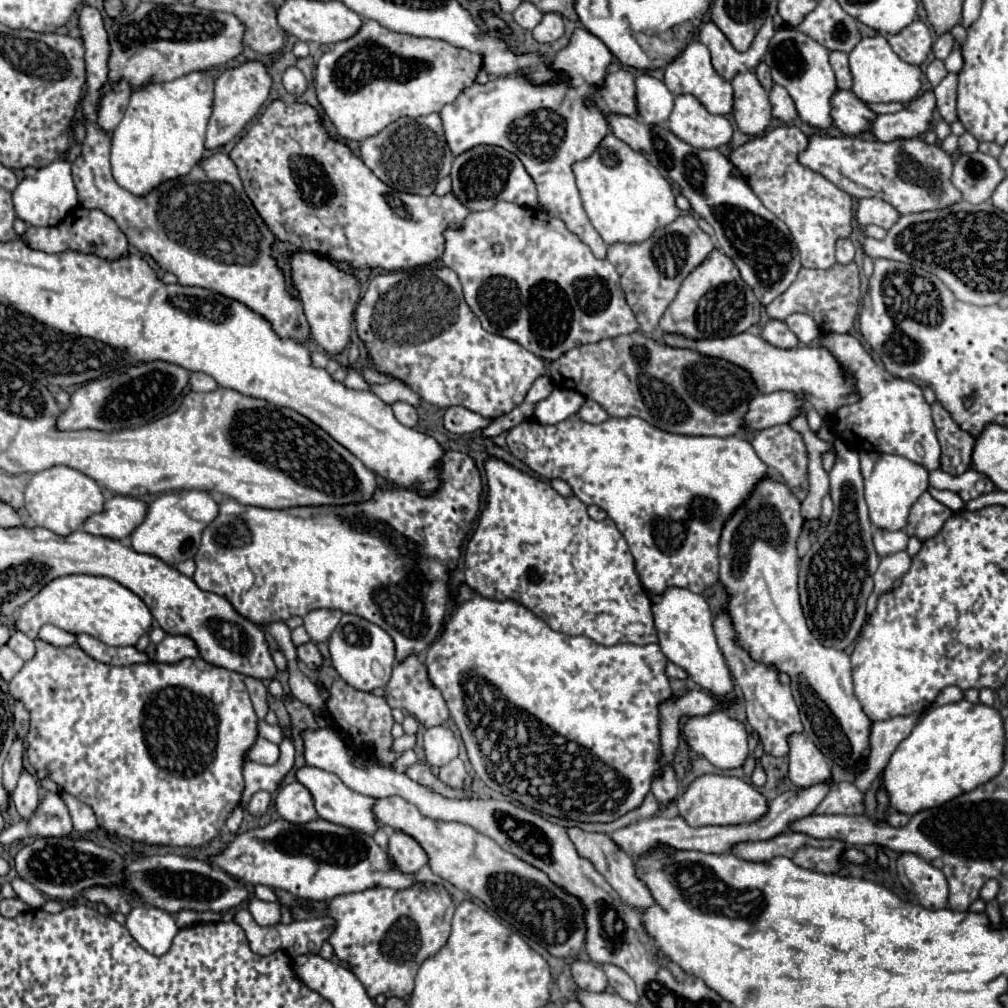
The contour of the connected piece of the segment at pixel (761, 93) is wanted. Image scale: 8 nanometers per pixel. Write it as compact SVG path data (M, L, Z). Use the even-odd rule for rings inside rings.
M744 72L732 80L734 88L734 120L740 132L760 136L766 132L772 116L768 92L760 86L754 72Z

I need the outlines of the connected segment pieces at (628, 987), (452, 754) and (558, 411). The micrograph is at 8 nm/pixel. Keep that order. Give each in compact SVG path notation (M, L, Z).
M604 964L602 970L606 972L608 976L608 984L616 990L616 994L620 994L624 1000L636 1004L638 1002L638 994L636 994L636 986L634 986L634 980L618 966L614 964Z
M446 726L428 728L424 732L424 754L432 768L440 768L458 756L458 742Z
M552 390L552 394L540 402L534 404L532 418L538 424L558 424L570 416L574 416L580 410L580 404L584 402L584 396L580 396L574 390Z

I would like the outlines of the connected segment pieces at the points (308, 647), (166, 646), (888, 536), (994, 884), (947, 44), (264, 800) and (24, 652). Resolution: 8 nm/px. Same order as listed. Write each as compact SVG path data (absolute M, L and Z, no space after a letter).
M306 642L306 644L298 646L298 648L296 648L296 654L298 654L298 658L300 658L302 662L306 662L306 664L308 664L310 668L314 668L314 670L318 670L320 664L322 664L322 656L320 656L320 652L318 652L318 648L316 648L314 642Z
M168 634L160 644L156 644L154 662L160 664L176 664L184 658L196 658L196 644L188 636L172 636Z
M876 530L874 532L874 546L876 546L876 552L880 558L906 550L906 544L908 544L908 536L902 530L898 530L898 532Z
M987 880L980 891L980 898L986 903L995 899L999 891L999 883L997 880Z
M946 32L946 34L942 34L942 36L936 38L932 52L934 52L934 56L938 60L946 60L946 56L952 52L952 46L954 46L954 36L950 32Z
M256 792L256 794L252 796L252 800L250 800L250 804L248 804L246 810L248 810L252 816L262 816L262 814L266 814L266 810L268 810L268 806L270 806L270 800L272 800L270 792Z
M14 632L12 638L8 640L8 646L18 654L22 656L24 660L30 660L34 656L34 640L28 638L26 634L22 632Z

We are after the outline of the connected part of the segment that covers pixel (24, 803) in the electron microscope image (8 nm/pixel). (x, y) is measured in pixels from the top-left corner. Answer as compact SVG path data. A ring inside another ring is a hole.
M22 772L16 792L12 794L12 802L22 820L28 820L36 812L40 798L38 798L38 780L32 772Z

